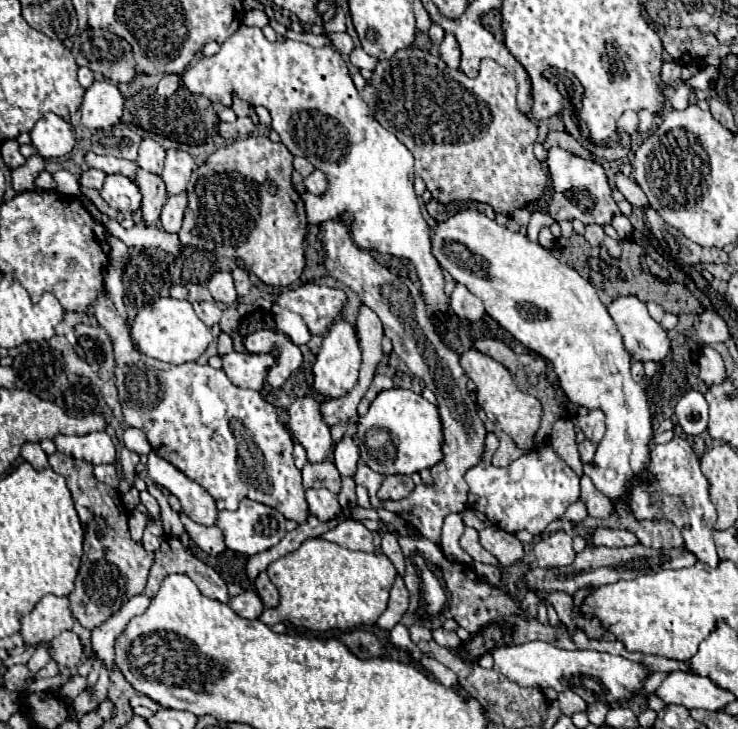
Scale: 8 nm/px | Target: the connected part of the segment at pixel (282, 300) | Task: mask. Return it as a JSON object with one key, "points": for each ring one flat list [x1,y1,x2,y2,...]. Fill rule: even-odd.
{"points":[[305,283,295,289,287,289,277,297,277,305,299,313,311,335,323,335,345,305,345,293,341,289]]}

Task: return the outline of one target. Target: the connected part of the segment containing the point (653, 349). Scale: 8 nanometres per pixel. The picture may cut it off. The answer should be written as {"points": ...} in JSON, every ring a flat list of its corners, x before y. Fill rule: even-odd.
{"points":[[619,297,609,305,609,315,613,317,617,329,623,335,625,347,635,361,661,363,669,349,671,341,667,331,651,319,645,303,637,297]]}

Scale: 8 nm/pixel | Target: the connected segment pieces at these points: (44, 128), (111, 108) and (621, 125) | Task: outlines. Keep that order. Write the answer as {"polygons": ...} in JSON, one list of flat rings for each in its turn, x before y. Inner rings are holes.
{"polygons":[[[45,113,29,133,31,145,43,159,63,157,75,147,75,131,69,121,55,113]],[[95,81,81,103,81,125,87,129,113,127,123,113,123,95,111,81]],[[625,111,621,115,621,119,617,121,617,133,627,133,627,135,633,135,637,131,637,123,639,123,639,117,635,111]]]}

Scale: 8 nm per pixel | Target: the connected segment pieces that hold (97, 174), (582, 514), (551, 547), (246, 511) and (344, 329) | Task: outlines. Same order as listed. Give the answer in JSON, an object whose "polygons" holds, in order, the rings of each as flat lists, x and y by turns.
{"polygons":[[[87,169,87,171,83,171,83,181,81,181,81,185,83,185,83,187,87,187,87,189,101,191,105,177,107,177,107,173,103,173,103,171]],[[579,499,579,501,575,501,573,505,569,505,563,517,565,517,567,521,575,521,575,523,581,523,581,521,585,521,585,517,587,517,587,509,585,509,583,501]],[[555,531,533,547,539,567,561,567,569,565,575,559,575,551,571,547,571,537,565,531]],[[243,499,237,511,219,511,217,525,225,533,225,545,231,551,237,551,243,555,255,555,255,553,267,551,273,545,277,545,285,535,285,517,277,509,251,499]],[[337,321,331,327,331,331,325,335,323,345,317,353,317,361,313,365,313,377,315,377,313,387,317,393,321,393,329,399,339,399,355,387,359,367,361,367,361,349,359,349,359,341,357,341,357,331,349,323]]]}

